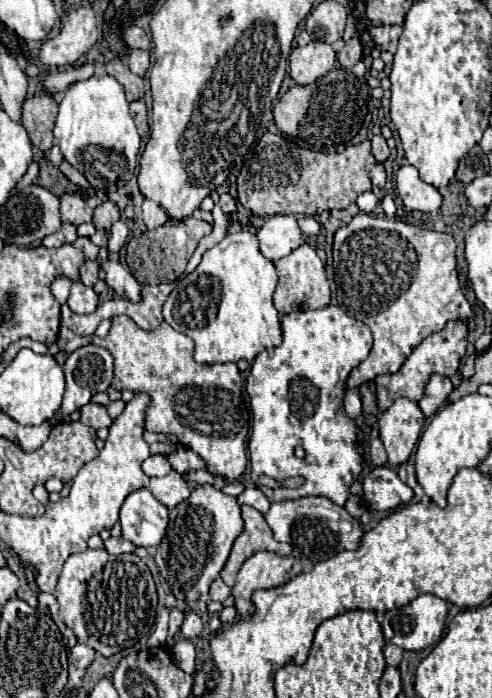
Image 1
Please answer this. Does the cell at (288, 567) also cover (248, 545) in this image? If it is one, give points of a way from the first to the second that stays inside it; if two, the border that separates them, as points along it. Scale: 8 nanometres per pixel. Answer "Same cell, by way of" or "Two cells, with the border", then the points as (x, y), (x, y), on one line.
Two cells, with the border (232, 587), (235, 585), (241, 566), (253, 554), (260, 551), (271, 551), (281, 556), (292, 555)

